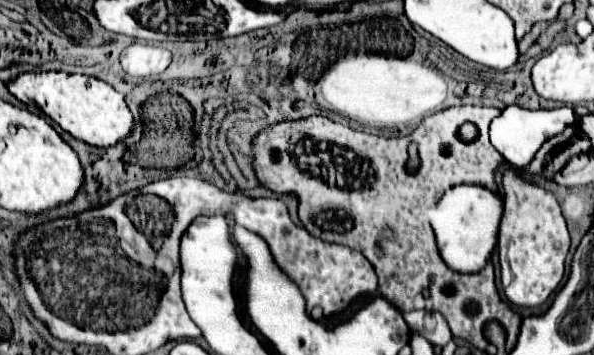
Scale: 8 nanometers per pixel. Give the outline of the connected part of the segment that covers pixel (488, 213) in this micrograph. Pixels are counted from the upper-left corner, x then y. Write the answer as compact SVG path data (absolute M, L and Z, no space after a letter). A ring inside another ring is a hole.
M456 185L448 189L432 209L432 229L436 235L436 245L442 261L446 263L448 269L464 275L474 275L486 267L490 261L498 233L500 233L500 223L504 215L504 195L502 191L492 191L484 185Z

